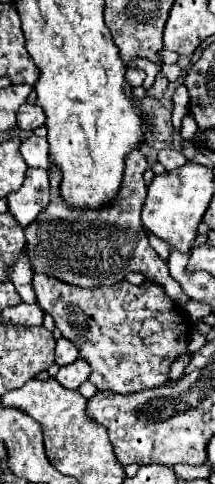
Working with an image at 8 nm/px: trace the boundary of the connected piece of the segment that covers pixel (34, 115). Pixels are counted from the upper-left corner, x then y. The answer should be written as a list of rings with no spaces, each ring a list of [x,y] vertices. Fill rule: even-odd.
[[[22,104],[22,108],[18,110],[18,128],[24,132],[34,132],[44,124],[44,120],[44,112],[36,104]]]

